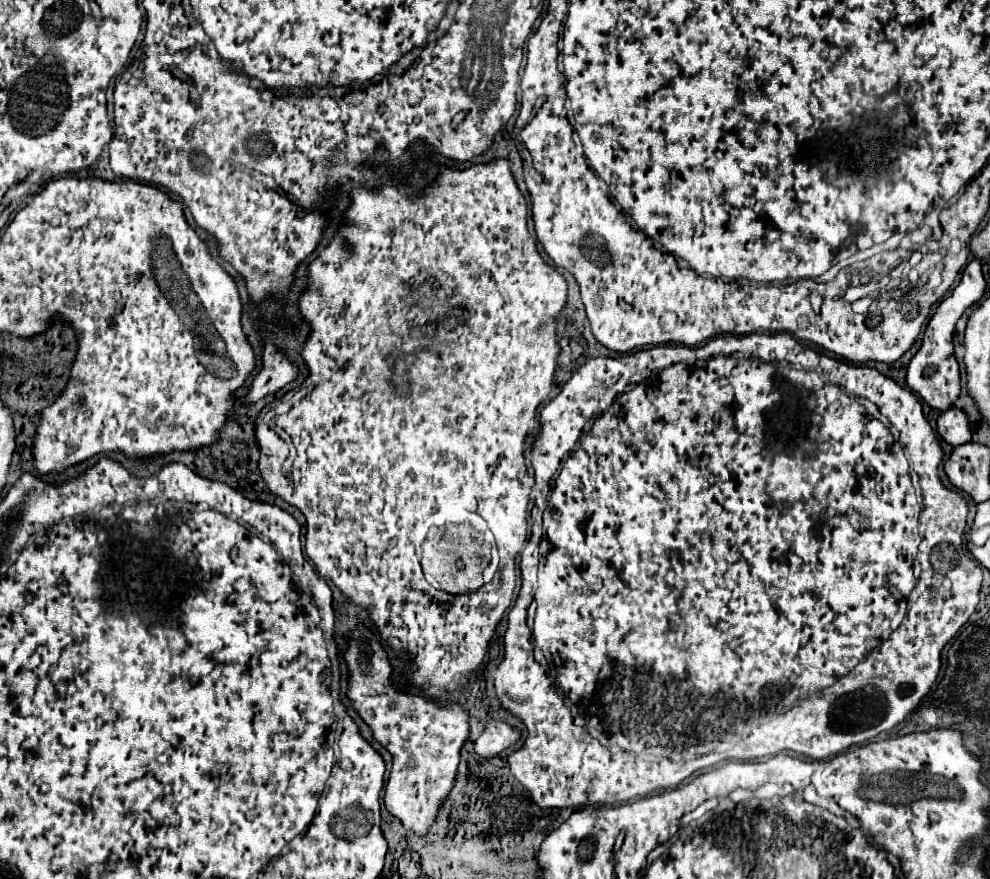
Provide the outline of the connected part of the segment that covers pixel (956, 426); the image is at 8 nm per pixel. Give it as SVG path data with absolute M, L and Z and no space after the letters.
M956 407L948 409L938 417L938 435L952 447L968 443L972 439L968 415Z

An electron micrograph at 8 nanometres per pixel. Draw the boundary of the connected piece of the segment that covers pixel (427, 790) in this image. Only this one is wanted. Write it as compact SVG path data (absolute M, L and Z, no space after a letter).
M364 627L352 631L344 659L350 671L350 689L346 695L358 715L370 725L374 739L394 755L394 767L384 793L386 809L394 817L400 817L406 829L424 835L454 785L460 749L468 739L468 713L454 703L438 703L396 689L390 681L392 667L384 649Z

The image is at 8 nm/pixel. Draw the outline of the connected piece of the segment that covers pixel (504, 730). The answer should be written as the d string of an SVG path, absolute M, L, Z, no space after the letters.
M492 721L486 725L484 733L476 741L476 753L482 757L494 757L508 745L512 745L520 737L520 731L502 723L502 721Z

